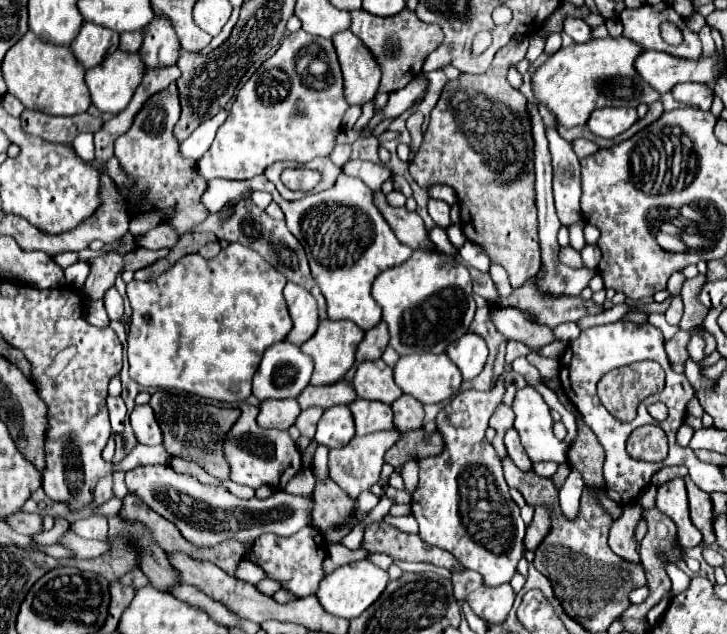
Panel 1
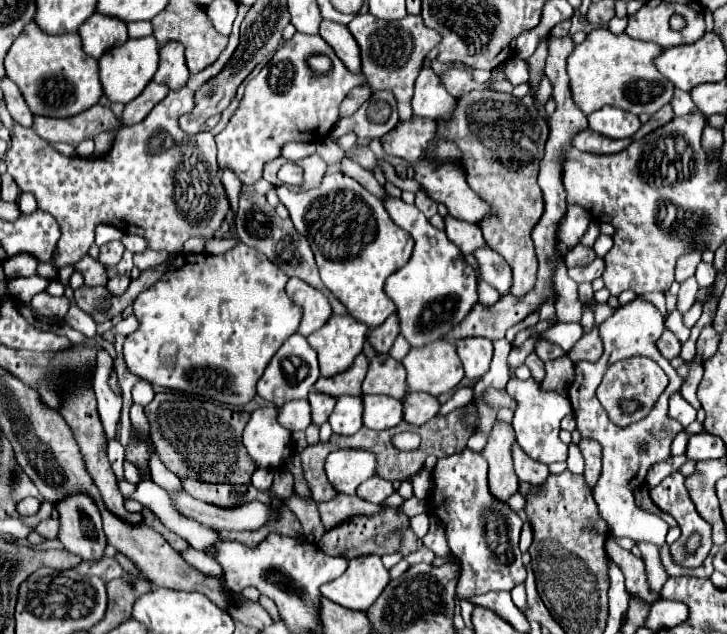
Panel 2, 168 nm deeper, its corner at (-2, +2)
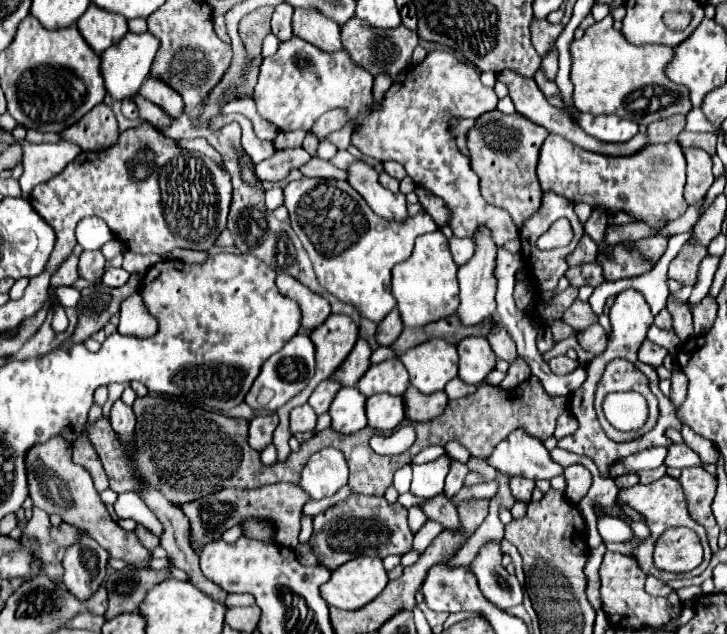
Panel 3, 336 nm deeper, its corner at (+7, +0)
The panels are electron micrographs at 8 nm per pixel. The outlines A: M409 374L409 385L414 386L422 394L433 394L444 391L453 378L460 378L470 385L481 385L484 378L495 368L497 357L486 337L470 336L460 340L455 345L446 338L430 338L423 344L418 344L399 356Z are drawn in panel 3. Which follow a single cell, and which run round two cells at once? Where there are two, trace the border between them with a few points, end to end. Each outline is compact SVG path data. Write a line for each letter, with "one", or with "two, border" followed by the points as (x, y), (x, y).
A: two, border (457, 345), (458, 361), (457, 376)

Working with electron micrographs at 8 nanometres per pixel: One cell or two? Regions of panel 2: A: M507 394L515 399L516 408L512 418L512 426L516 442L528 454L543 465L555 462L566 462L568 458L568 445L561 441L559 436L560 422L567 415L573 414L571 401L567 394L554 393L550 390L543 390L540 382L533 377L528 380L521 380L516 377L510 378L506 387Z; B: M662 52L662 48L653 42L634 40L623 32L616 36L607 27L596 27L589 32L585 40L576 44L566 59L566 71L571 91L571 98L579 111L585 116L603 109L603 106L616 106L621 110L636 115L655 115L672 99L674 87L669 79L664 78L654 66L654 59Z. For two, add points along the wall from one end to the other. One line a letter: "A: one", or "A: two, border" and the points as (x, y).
A: one
B: one

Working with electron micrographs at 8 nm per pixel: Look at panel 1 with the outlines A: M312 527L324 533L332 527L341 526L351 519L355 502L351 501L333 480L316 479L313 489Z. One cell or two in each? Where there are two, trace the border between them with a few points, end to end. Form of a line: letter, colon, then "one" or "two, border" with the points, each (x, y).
A: one

